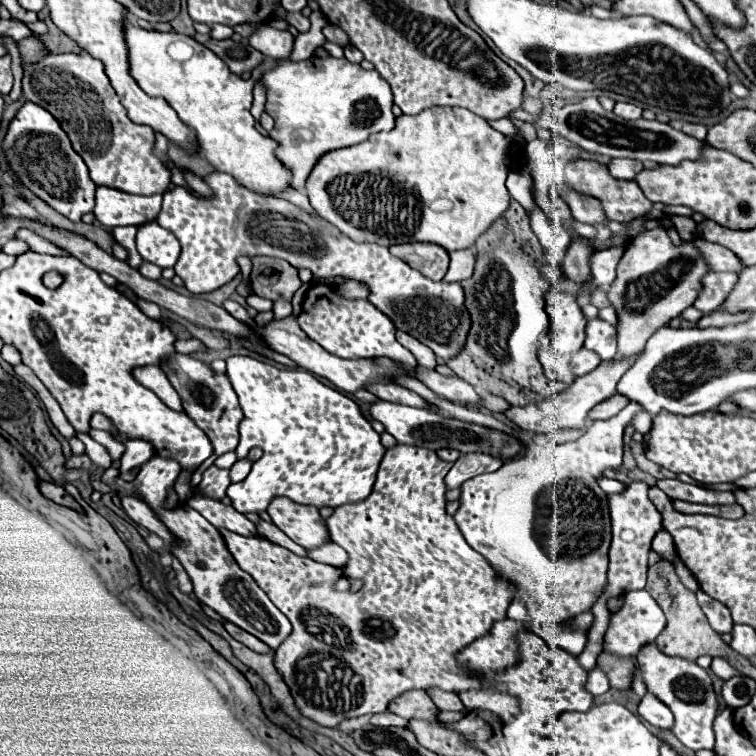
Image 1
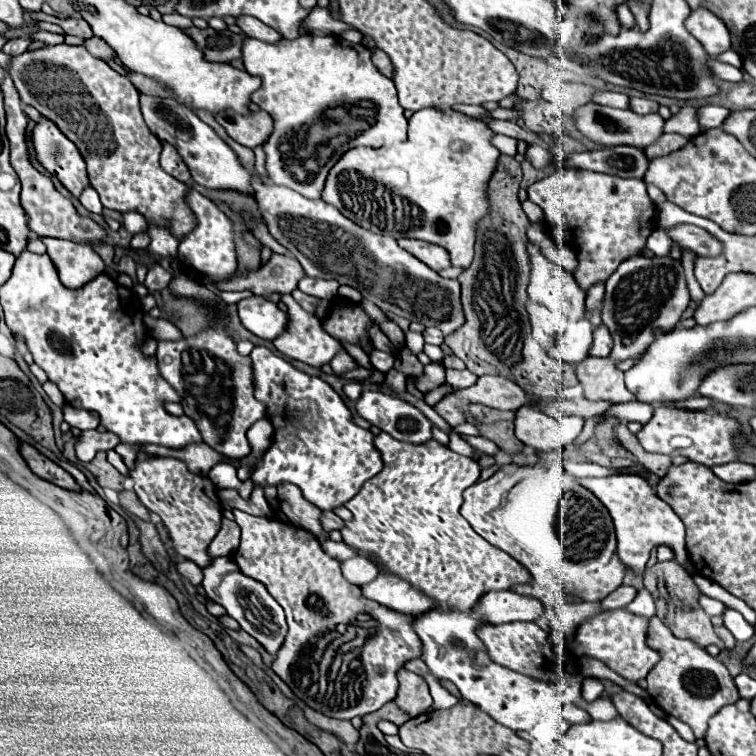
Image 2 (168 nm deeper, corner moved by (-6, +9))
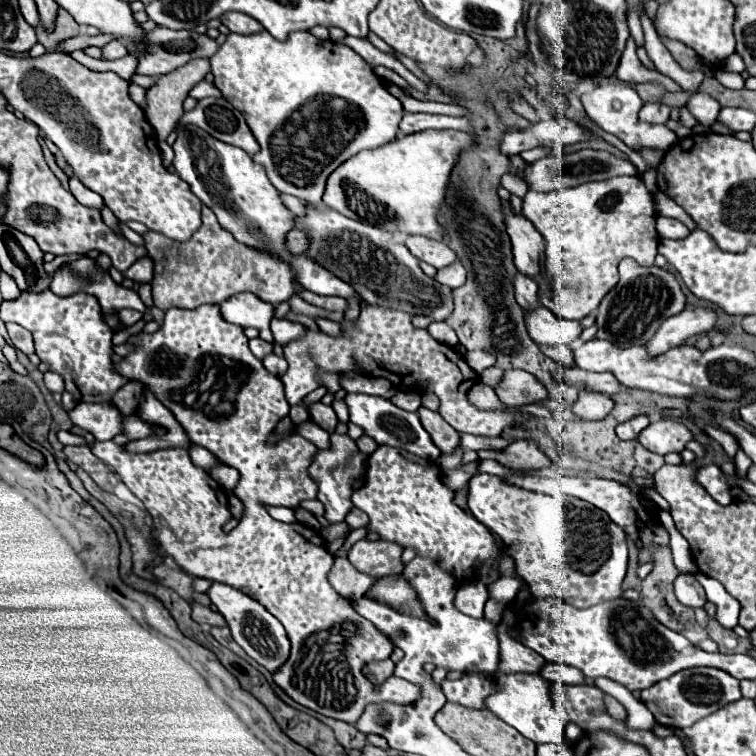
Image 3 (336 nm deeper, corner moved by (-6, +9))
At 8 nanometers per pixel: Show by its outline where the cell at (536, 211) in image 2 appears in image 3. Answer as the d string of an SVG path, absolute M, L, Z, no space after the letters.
M510 173L504 174L501 178L501 184L505 189L521 199L528 192L526 183L518 175L513 176Z

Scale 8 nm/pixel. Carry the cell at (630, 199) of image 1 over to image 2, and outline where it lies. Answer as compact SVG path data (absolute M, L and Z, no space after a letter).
M561 169L535 181L527 189L527 197L543 209L547 223L555 225L559 219L571 229L573 247L579 257L575 279L583 289L607 281L621 261L639 255L641 249L645 249L647 237L657 227L655 205L647 195L643 179L623 179L583 169Z

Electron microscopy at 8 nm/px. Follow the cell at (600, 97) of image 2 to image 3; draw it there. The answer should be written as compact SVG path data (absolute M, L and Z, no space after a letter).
M599 85L591 93L581 95L581 103L585 107L585 113L599 123L607 133L617 135L629 149L641 151L641 149L657 149L667 151L675 143L675 133L669 131L665 125L647 125L639 121L638 113L643 106L643 101L637 95L637 91L629 85Z

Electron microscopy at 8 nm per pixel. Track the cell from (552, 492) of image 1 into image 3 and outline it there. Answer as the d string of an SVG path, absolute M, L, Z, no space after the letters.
M475 475L469 483L469 507L473 515L503 541L503 553L515 563L517 575L529 585L533 597L559 597L573 607L619 597L627 571L627 545L621 527L611 523L605 511L569 497L555 499L511 487L495 475Z

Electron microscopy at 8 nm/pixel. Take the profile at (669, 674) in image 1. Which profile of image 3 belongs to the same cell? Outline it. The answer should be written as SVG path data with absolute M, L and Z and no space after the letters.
M697 667L697 669L679 671L671 679L663 679L661 683L641 691L637 697L653 713L659 725L685 729L695 725L699 719L715 713L717 709L741 699L741 691L739 691L739 681L727 675L725 671L711 667Z

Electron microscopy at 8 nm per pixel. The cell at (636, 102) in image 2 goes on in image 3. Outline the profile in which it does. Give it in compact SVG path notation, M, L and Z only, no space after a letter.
M647 103L647 105L643 105L639 119L645 123L665 125L669 121L669 113L671 113L671 107L663 105L663 103Z

